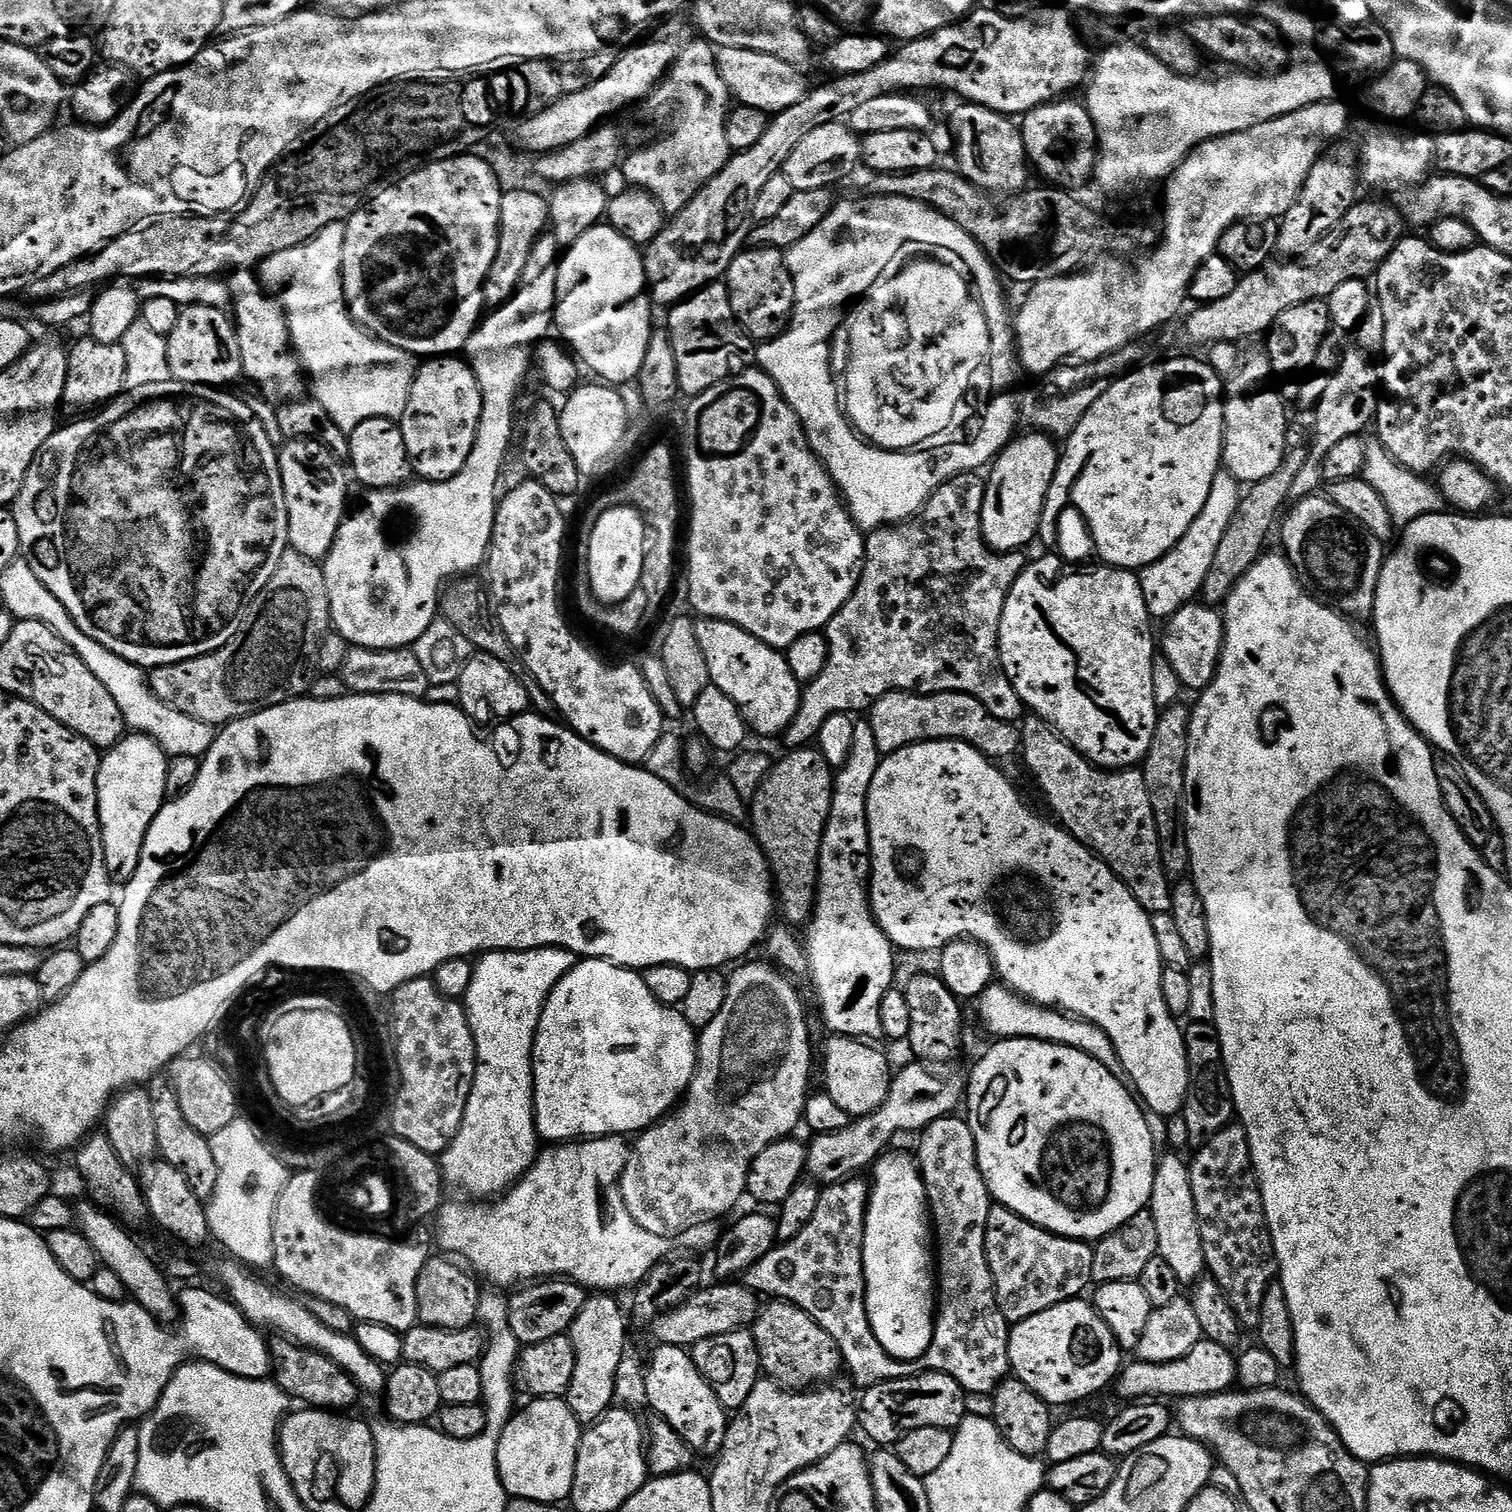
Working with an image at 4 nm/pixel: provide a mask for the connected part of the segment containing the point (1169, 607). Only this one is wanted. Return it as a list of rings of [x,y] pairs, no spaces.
[[[1221,471],[1214,478],[1210,495],[1202,513],[1191,523],[1186,534],[1158,562],[1151,563],[1139,571],[1142,594],[1146,599],[1149,617],[1167,620],[1182,605],[1191,603],[1203,589],[1206,574],[1214,562],[1215,551],[1222,542],[1222,536],[1233,521],[1234,514],[1240,505],[1242,486],[1228,472]]]

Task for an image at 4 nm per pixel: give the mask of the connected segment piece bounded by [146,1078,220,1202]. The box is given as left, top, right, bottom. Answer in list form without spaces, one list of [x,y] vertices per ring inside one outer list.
[[[156,1078],[147,1085],[146,1091],[150,1094],[150,1106],[154,1113],[154,1127],[158,1134],[158,1156],[165,1160],[174,1170],[182,1170],[186,1182],[190,1182],[190,1190],[198,1194],[198,1198],[205,1202],[211,1200],[212,1191],[219,1185],[218,1172],[220,1164],[214,1162],[212,1141],[207,1136],[198,1134],[178,1106],[178,1094],[174,1094],[171,1084],[167,1079]]]

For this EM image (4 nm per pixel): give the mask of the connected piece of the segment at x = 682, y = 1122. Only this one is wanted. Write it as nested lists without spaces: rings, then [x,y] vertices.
[[[741,963],[735,969],[737,972],[728,976],[726,1002],[722,1002],[722,1010],[719,1012],[718,1018],[714,1018],[714,1022],[710,1022],[710,1026],[706,1026],[699,1033],[696,1050],[696,1073],[687,1092],[684,1093],[684,1099],[663,1120],[659,1120],[651,1128],[645,1128],[635,1137],[634,1168],[636,1164],[637,1172],[636,1176],[630,1177],[631,1175],[629,1175],[623,1181],[624,1205],[630,1210],[634,1222],[638,1222],[638,1226],[650,1234],[672,1238],[675,1237],[675,1232],[676,1235],[683,1233],[685,1228],[693,1228],[705,1218],[716,1218],[712,1216],[720,1216],[723,1212],[730,1211],[740,1199],[745,1199],[748,1191],[748,1175],[754,1158],[758,1158],[758,1154],[762,1154],[762,1150],[766,1150],[766,1146],[791,1137],[795,1133],[792,1131],[796,1127],[798,1129],[801,1127],[804,1102],[810,1095],[808,1079],[812,1076],[812,1044],[808,1041],[808,1024],[804,1021],[804,1004],[800,1001],[795,986],[778,969],[771,968],[771,966],[776,966],[771,963],[768,963],[769,965],[748,963]]]

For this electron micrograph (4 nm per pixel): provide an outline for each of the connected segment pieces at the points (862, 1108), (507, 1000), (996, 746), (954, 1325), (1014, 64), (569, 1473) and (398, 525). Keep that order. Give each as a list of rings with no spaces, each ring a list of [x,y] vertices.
[[[854,1036],[827,1037],[824,1044],[824,1084],[823,1091],[827,1092],[842,1110],[846,1110],[849,1118],[869,1116],[877,1112],[886,1102],[890,1094],[890,1086],[894,1075],[893,1069],[888,1069],[888,1060],[871,1043]]]
[[[564,948],[485,952],[475,961],[474,978],[470,978],[470,990],[466,990],[462,1001],[476,1047],[474,1086],[462,1126],[454,1142],[439,1157],[445,1181],[457,1184],[468,1195],[465,1197],[480,1202],[499,1197],[517,1184],[536,1160],[532,1069],[536,1027],[554,986],[577,963],[576,953]]]
[[[891,692],[872,705],[867,722],[874,732],[874,742],[881,757],[902,750],[923,740],[965,740],[993,761],[1001,762],[1020,751],[1020,729],[1002,718],[994,718],[970,694],[939,692],[933,696],[918,696],[914,692]]]
[[[953,1114],[943,1116],[941,1120],[936,1120],[930,1127],[919,1133],[920,1149],[914,1152],[914,1159],[920,1168],[920,1177],[924,1179],[926,1186],[926,1194],[928,1195],[928,1210],[930,1213],[931,1223],[934,1225],[934,1248],[938,1253],[938,1307],[936,1309],[936,1329],[932,1335],[930,1346],[926,1350],[926,1354],[922,1360],[905,1360],[903,1362],[893,1360],[884,1347],[878,1342],[878,1338],[874,1334],[874,1330],[870,1326],[870,1318],[868,1317],[868,1307],[866,1306],[866,1298],[864,1297],[864,1227],[866,1226],[866,1214],[868,1213],[868,1193],[869,1185],[860,1181],[860,1178],[851,1180],[843,1180],[837,1184],[827,1185],[821,1191],[818,1198],[818,1210],[814,1210],[814,1218],[810,1218],[810,1226],[806,1226],[806,1230],[802,1230],[792,1240],[785,1240],[777,1243],[775,1248],[770,1250],[770,1254],[766,1254],[766,1258],[762,1258],[758,1262],[754,1262],[754,1266],[750,1266],[750,1270],[746,1270],[742,1277],[742,1283],[757,1294],[763,1294],[765,1297],[771,1298],[776,1302],[787,1302],[798,1306],[806,1314],[810,1314],[810,1318],[814,1318],[814,1322],[818,1322],[818,1326],[822,1326],[822,1330],[826,1330],[826,1334],[830,1334],[830,1338],[834,1338],[834,1342],[840,1351],[840,1359],[843,1367],[852,1371],[851,1379],[854,1381],[857,1389],[863,1390],[871,1388],[873,1384],[882,1380],[901,1380],[903,1376],[919,1376],[922,1372],[944,1372],[950,1378],[957,1380],[965,1390],[965,1393],[972,1394],[977,1392],[978,1395],[987,1397],[995,1392],[996,1387],[1003,1380],[1009,1379],[1012,1363],[1010,1362],[1010,1354],[1008,1353],[1008,1333],[1010,1325],[1008,1320],[998,1310],[996,1305],[996,1291],[994,1290],[994,1278],[990,1274],[990,1266],[986,1262],[986,1218],[990,1214],[990,1210],[994,1207],[992,1195],[988,1192],[988,1187],[984,1181],[982,1170],[978,1166],[978,1154],[976,1153],[976,1143],[974,1142],[974,1134],[970,1130],[967,1119],[961,1118],[959,1115]]]
[[[1067,7],[1044,8],[1041,12],[1033,11],[1014,20],[999,14],[987,16],[980,11],[973,11],[955,24],[947,24],[942,30],[923,36],[920,40],[901,43],[897,47],[900,49],[897,52],[895,49],[888,59],[874,66],[874,70],[866,70],[862,74],[833,75],[828,78],[832,80],[825,84],[820,84],[817,88],[815,85],[806,94],[806,98],[802,98],[802,102],[798,102],[790,110],[775,113],[769,119],[766,134],[762,134],[762,138],[750,150],[735,153],[728,159],[722,171],[679,214],[671,217],[663,230],[643,249],[644,279],[651,303],[656,306],[675,306],[707,284],[717,283],[727,273],[730,262],[734,262],[734,258],[749,243],[754,227],[752,211],[758,193],[764,189],[766,182],[770,182],[770,178],[781,175],[786,158],[790,158],[794,146],[798,146],[798,142],[802,142],[806,134],[818,130],[818,126],[847,121],[848,116],[854,114],[854,110],[860,109],[864,103],[874,98],[882,98],[886,94],[901,90],[920,90],[916,88],[945,88],[948,92],[957,92],[961,101],[980,104],[1009,118],[1020,118],[1025,112],[1038,106],[1067,97],[1071,88],[1078,87],[1080,83],[1081,87],[1089,79],[1094,56],[1093,53],[1088,53],[1087,46],[1080,41],[1080,36],[1072,25],[1073,13]]]
[[[545,1396],[528,1403],[532,1404],[521,1407],[500,1435],[496,1455],[500,1481],[509,1497],[560,1504],[572,1494],[582,1426],[574,1418],[567,1399]]]
[[[550,234],[541,236],[540,241],[530,250],[530,258],[526,260],[526,270],[522,270],[522,282],[518,286],[516,293],[501,307],[489,311],[481,319],[480,324],[470,334],[468,346],[466,349],[466,363],[474,370],[474,378],[478,378],[478,386],[482,390],[482,418],[478,418],[479,430],[476,432],[476,441],[472,447],[470,458],[466,466],[454,478],[449,480],[430,481],[421,479],[419,482],[409,482],[398,488],[378,488],[365,491],[364,501],[353,507],[350,514],[345,515],[344,521],[340,524],[340,529],[336,535],[334,546],[328,552],[322,561],[324,577],[326,578],[326,590],[330,598],[330,610],[332,611],[332,624],[335,631],[342,634],[342,638],[348,640],[349,645],[357,648],[374,648],[377,650],[391,650],[393,648],[408,648],[415,645],[422,634],[426,634],[428,627],[438,618],[438,605],[442,600],[442,589],[453,578],[464,578],[476,567],[483,565],[488,558],[488,547],[492,545],[492,531],[496,521],[496,510],[498,507],[498,495],[496,496],[496,487],[500,484],[500,471],[504,468],[504,459],[508,456],[508,447],[514,444],[514,429],[518,424],[518,412],[516,416],[516,399],[520,396],[520,387],[524,384],[524,378],[528,374],[528,367],[532,368],[534,364],[534,349],[541,340],[549,335],[548,331],[554,328],[554,313],[556,311],[556,283],[558,282],[558,270],[560,269],[560,257],[562,249],[560,244]]]

